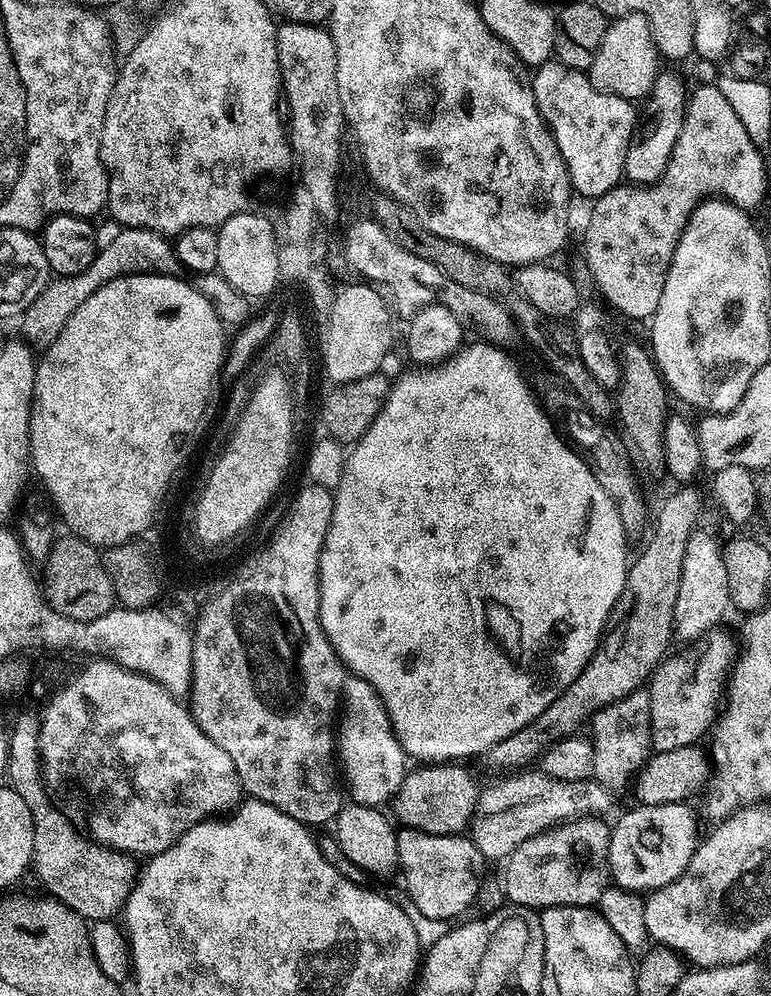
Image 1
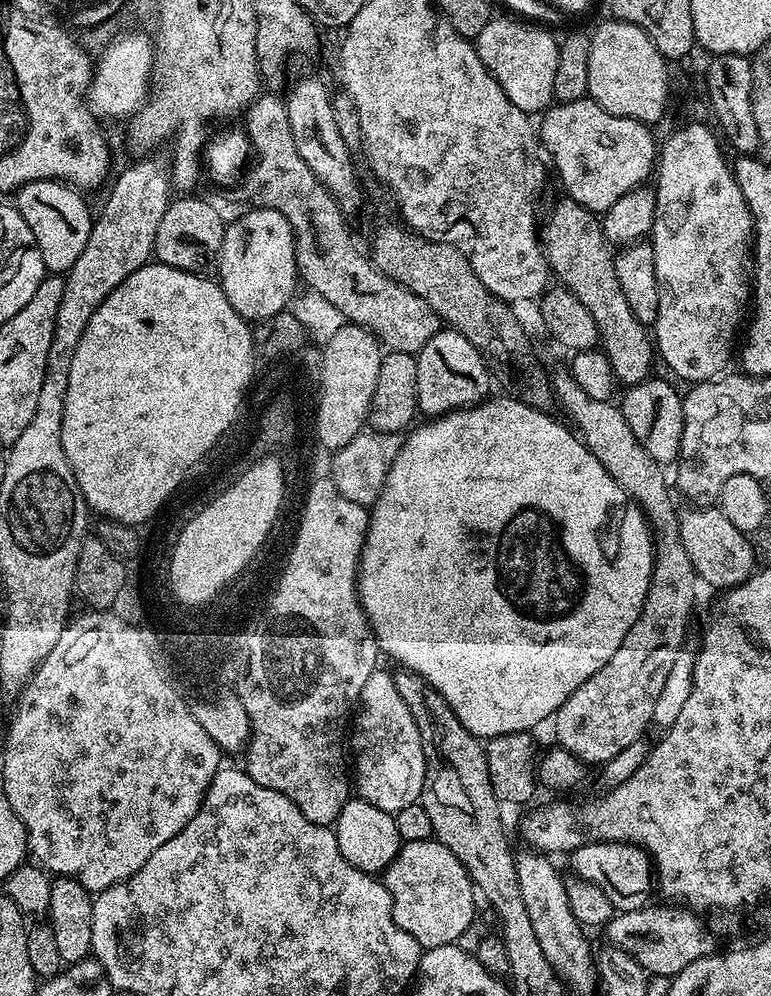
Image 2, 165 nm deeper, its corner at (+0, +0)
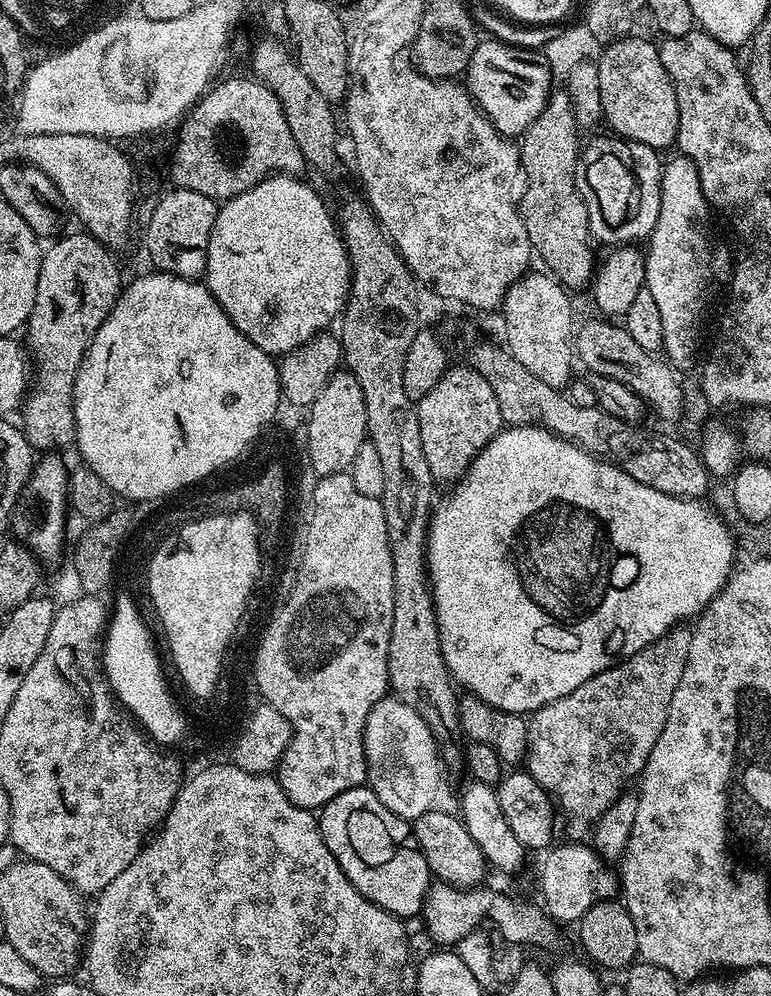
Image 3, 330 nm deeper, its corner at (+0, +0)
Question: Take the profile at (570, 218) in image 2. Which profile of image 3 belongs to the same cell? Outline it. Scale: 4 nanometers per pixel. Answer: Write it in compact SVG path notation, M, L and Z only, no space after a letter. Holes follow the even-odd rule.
M556 90L551 93L538 118L530 122L523 136L519 137L520 170L522 181L524 180L524 193L518 196L518 211L520 220L526 226L528 241L532 243L533 253L544 259L543 267L551 275L555 276L565 288L587 289L594 279L594 273L598 267L598 256L592 253L594 241L592 231L588 225L586 214L586 202L582 202L580 192L576 189L576 169L580 162L582 140L579 140L574 110L570 106L570 98L567 91Z

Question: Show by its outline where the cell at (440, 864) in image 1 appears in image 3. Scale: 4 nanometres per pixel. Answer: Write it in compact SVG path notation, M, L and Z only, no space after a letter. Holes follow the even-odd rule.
M433 806L426 814L411 821L412 835L416 838L416 847L426 858L429 873L437 881L450 884L456 888L474 888L485 883L484 868L486 861L482 850L478 850L478 842L470 838L470 830L460 821L459 815L439 812Z

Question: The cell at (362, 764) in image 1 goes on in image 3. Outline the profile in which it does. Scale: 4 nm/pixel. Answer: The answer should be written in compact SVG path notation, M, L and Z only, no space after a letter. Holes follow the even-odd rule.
M385 698L370 710L364 731L364 757L368 767L367 787L394 815L411 822L437 803L442 769L440 750L430 726L406 702Z

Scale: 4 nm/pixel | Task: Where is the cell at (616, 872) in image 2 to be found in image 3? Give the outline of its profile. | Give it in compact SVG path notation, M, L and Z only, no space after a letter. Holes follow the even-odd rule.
M560 844L549 847L543 853L544 861L540 864L540 896L544 911L551 916L556 924L565 926L565 924L575 925L590 910L590 906L601 904L603 900L611 900L618 892L618 876L615 871L612 872L607 863L600 859L596 849L584 844Z

